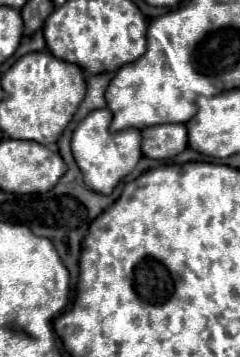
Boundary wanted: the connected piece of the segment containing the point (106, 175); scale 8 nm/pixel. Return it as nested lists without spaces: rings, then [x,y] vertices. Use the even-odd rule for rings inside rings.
[[[97,109],[91,111],[75,129],[73,139],[71,139],[71,149],[73,149],[73,157],[83,173],[83,179],[87,183],[89,189],[109,195],[115,185],[129,175],[137,161],[141,159],[141,131],[139,129],[125,129],[125,131],[117,131],[111,133],[109,131],[109,123],[111,123],[111,113],[109,109]]]

